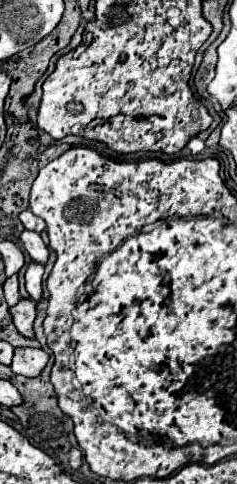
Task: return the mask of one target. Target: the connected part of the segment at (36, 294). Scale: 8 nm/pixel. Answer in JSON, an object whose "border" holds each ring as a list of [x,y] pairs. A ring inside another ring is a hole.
{"border":[[[30,261],[24,273],[24,281],[26,281],[26,291],[34,301],[42,297],[42,275],[44,275],[44,267],[36,261]]]}

